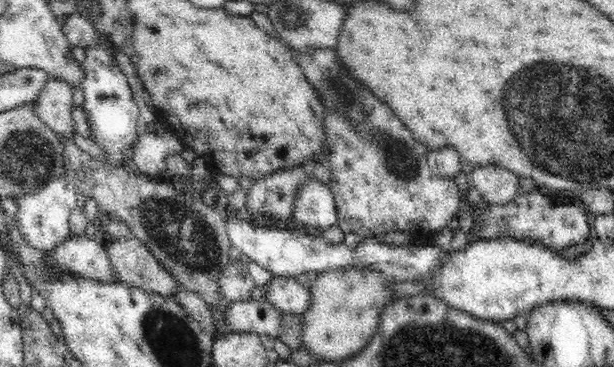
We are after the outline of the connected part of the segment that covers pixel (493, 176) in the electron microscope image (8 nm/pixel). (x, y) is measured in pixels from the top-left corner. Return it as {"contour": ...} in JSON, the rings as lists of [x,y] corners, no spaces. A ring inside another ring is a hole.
{"contour":[[[474,166],[469,173],[472,185],[490,204],[508,204],[514,201],[520,188],[518,176],[501,166]]]}

